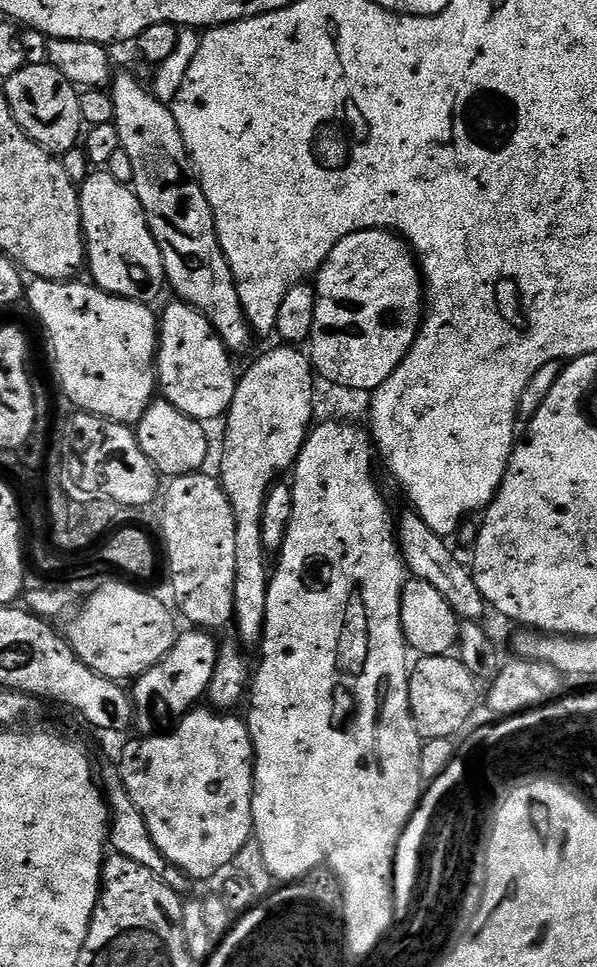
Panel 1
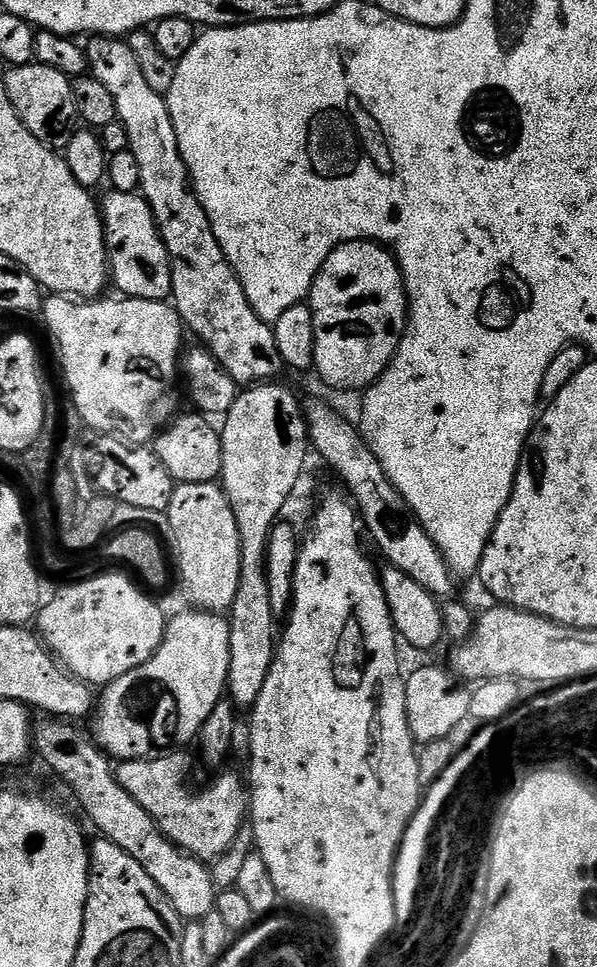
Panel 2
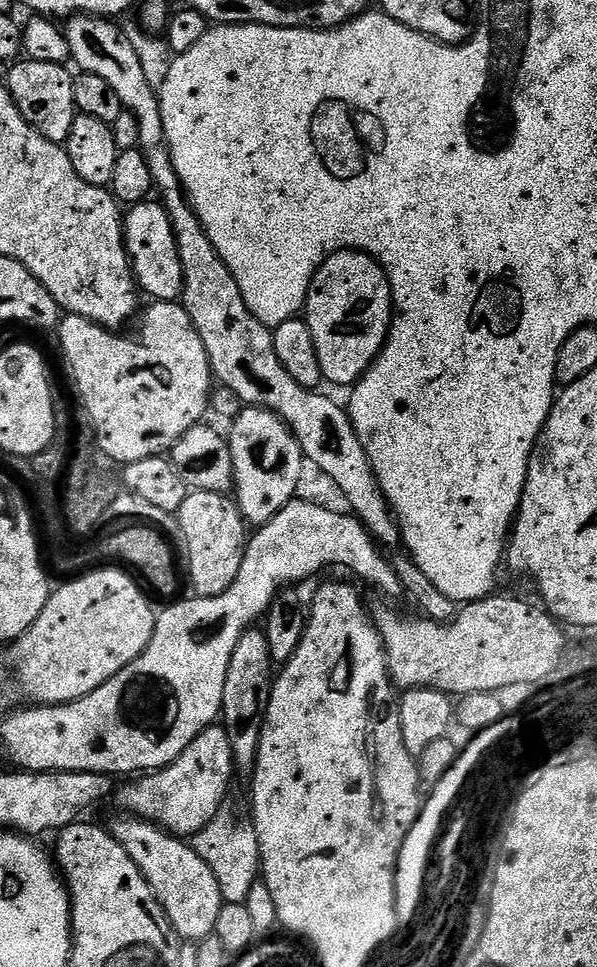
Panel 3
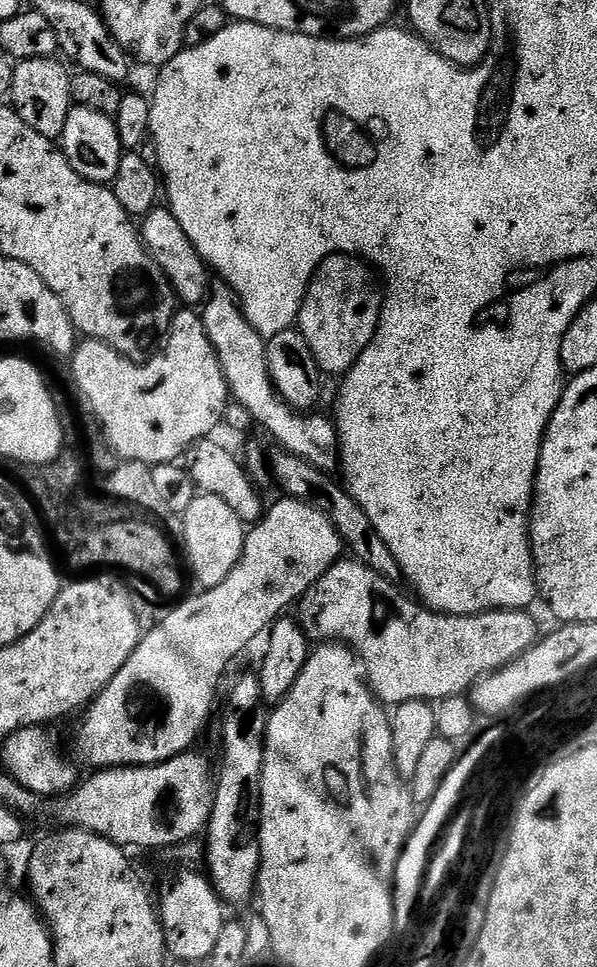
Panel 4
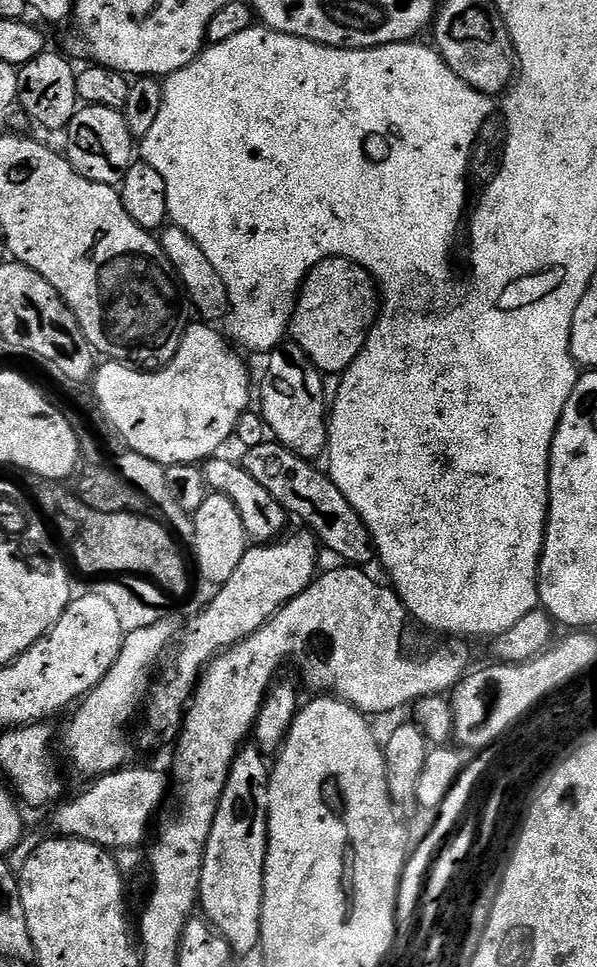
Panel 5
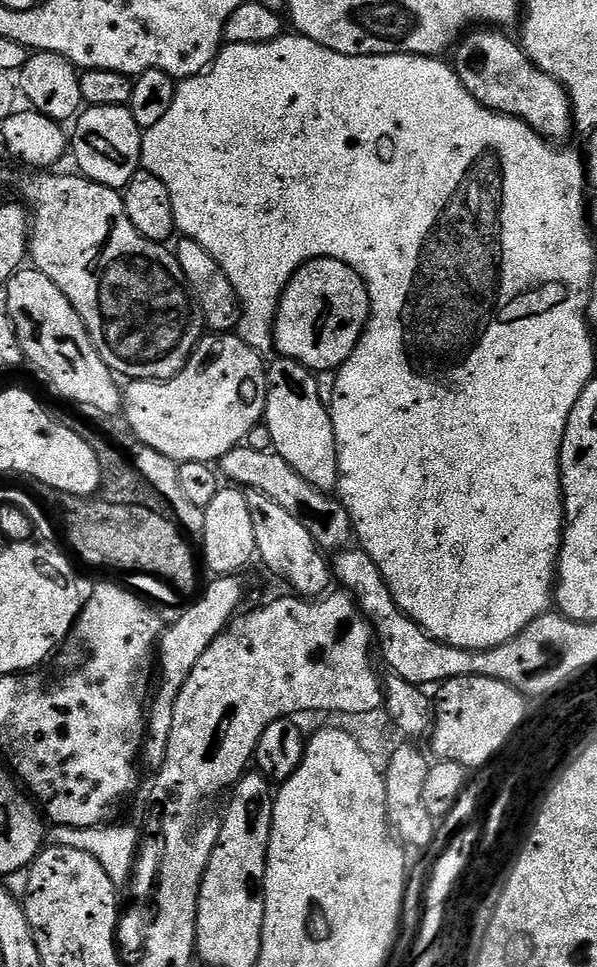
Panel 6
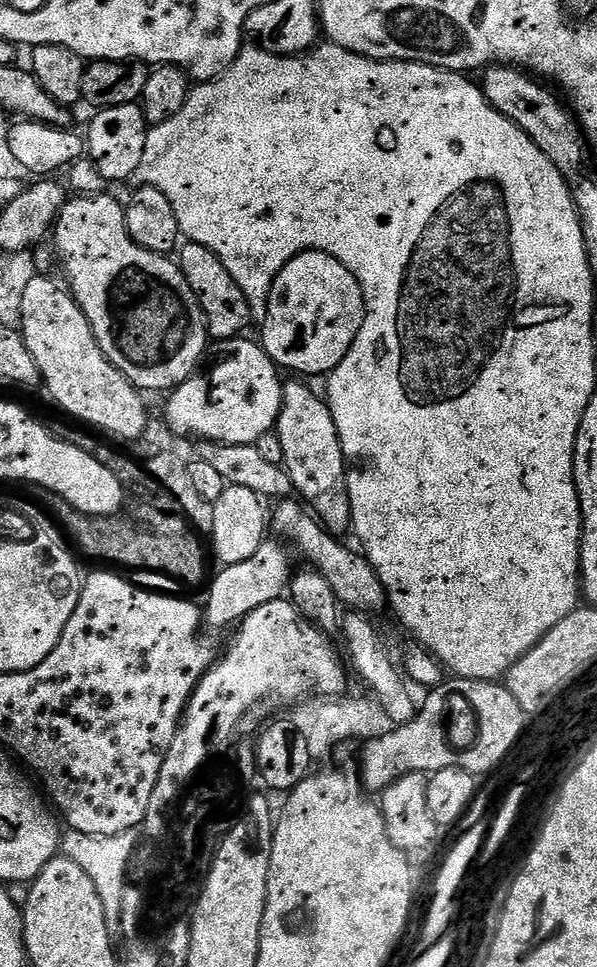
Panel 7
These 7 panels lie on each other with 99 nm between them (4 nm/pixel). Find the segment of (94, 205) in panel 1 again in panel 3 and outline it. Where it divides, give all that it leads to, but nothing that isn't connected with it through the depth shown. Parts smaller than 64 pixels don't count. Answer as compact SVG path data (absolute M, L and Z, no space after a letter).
M152 198L142 204L133 204L127 209L123 221L124 247L128 249L128 258L143 295L152 296L148 298L156 302L179 301L184 294L184 270L176 235L164 205Z

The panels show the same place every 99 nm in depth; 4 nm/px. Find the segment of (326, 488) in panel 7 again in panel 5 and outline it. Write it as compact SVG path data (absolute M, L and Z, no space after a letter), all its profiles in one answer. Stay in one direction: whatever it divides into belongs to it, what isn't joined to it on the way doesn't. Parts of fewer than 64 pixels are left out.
M285 342L281 348L280 345L273 347L272 351L267 353L266 360L268 360L268 369L264 372L264 385L261 388L259 385L258 388L258 400L260 396L258 408L267 424L267 431L283 448L290 449L303 460L319 461L319 456L321 459L325 455L328 446L328 421L330 419L330 404L327 399L324 401L325 377L320 369L314 366L314 362L310 362L308 355L291 342Z

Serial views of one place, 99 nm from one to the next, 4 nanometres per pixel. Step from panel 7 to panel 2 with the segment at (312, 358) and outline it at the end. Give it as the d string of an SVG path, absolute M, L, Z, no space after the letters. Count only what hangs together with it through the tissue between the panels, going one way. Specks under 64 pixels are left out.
M351 240L340 244L328 255L326 262L320 267L314 278L310 293L310 307L314 318L314 358L316 359L314 372L317 372L330 387L337 388L340 392L352 392L355 388L366 390L388 369L388 364L396 357L396 351L400 349L400 339L404 337L404 328L408 325L408 295L404 289L404 279L395 255L383 244L376 243L375 240Z

